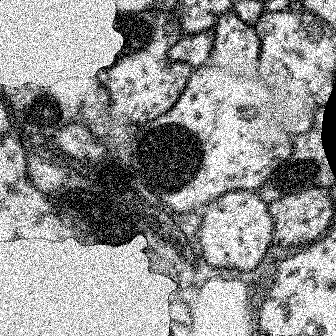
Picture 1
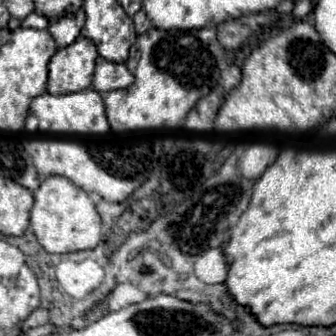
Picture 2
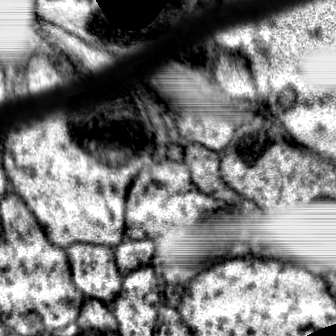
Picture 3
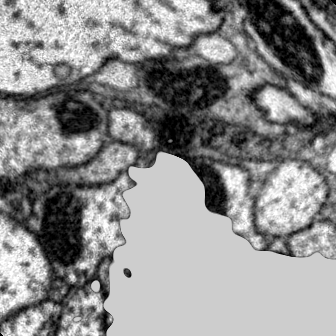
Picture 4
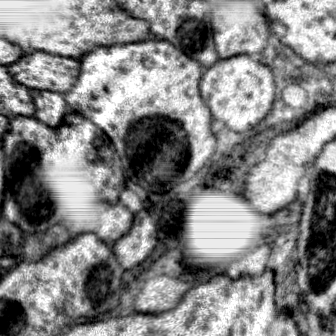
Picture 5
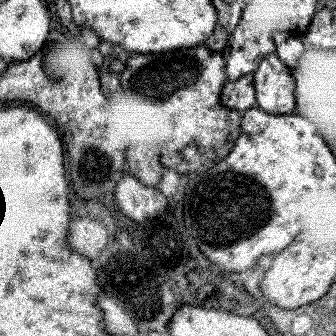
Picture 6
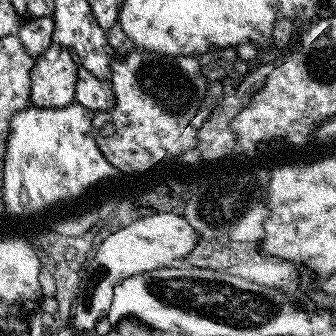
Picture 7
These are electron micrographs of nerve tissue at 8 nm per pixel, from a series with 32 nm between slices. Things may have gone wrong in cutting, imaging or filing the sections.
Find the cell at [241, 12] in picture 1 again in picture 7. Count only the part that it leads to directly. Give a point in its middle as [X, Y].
[36, 35]

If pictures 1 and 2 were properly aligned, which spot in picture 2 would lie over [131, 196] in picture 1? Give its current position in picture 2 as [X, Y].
[167, 191]

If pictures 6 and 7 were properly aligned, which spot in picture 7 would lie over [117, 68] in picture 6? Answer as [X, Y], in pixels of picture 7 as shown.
[212, 74]

